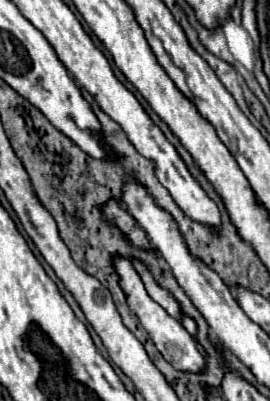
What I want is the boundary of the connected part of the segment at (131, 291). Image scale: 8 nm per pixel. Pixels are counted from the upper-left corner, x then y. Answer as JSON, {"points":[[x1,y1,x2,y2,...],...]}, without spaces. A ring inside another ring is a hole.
{"points":[[115,255,115,257,113,257,113,269,115,269,117,277,119,277,119,285,121,285,123,293,125,293,125,297,127,297,127,305,129,305,131,313,137,315,141,327,143,327,143,329,147,331,147,335,153,339,153,343,155,343,155,347,159,349,159,353,163,355,163,359,165,359,167,363,171,363,175,369,183,371,183,373,201,373,203,367,205,367,205,359,203,359,203,355,199,353,199,349,197,349,193,337,183,329,183,325,181,325,177,319,173,319,159,303,155,303,155,301,147,295,147,291,145,291,145,287,143,287,143,281,141,281,141,277,137,275,137,271,133,269,131,261,125,259,125,257]]}

